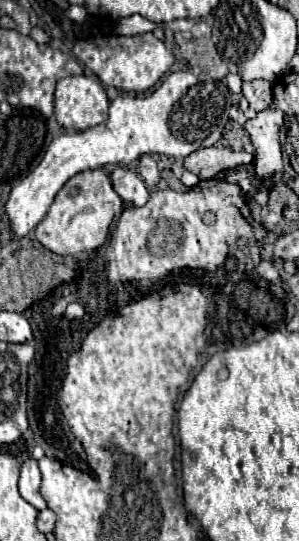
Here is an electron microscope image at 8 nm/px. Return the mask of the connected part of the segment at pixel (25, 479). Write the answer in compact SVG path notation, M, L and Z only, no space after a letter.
M28 458L20 468L20 494L36 510L46 508L46 502L40 494L40 480L42 480L42 474L40 474L38 462L34 458Z

